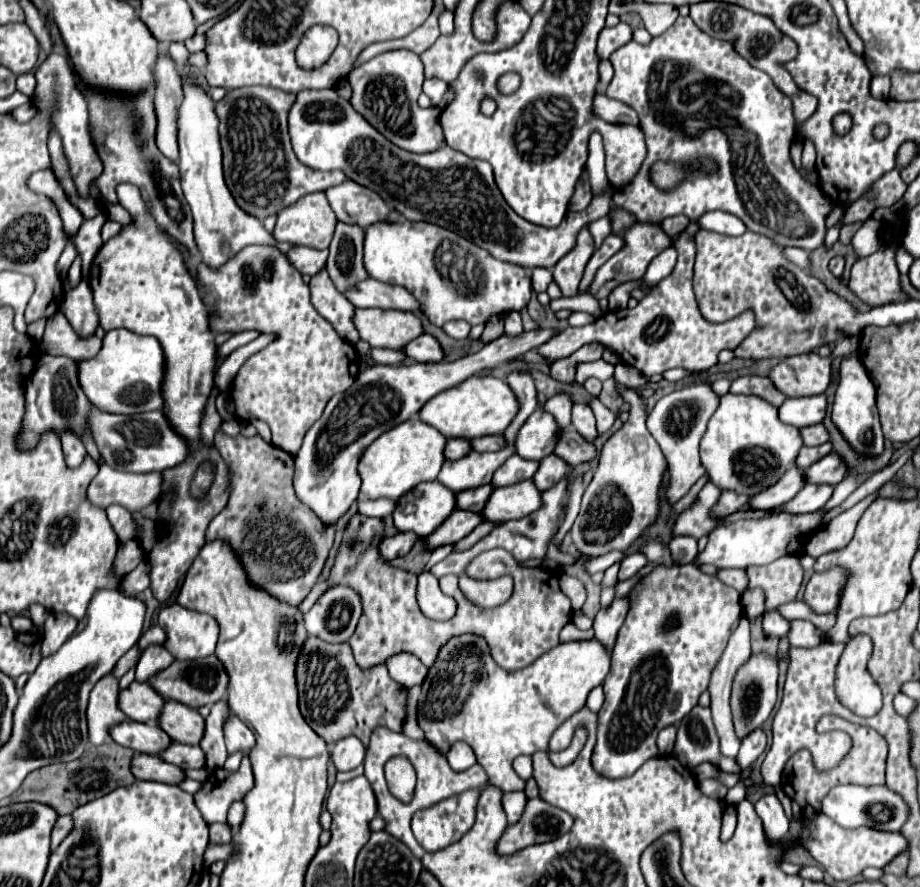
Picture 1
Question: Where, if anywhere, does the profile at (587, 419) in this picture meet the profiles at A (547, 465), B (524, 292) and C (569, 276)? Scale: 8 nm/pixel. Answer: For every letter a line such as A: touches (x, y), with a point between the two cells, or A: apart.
A: apart
B: apart
C: apart

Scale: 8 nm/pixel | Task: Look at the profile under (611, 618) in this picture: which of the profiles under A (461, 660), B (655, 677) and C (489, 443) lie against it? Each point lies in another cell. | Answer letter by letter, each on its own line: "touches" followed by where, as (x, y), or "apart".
A: touches (601, 644)
B: touches (622, 623)
C: apart

